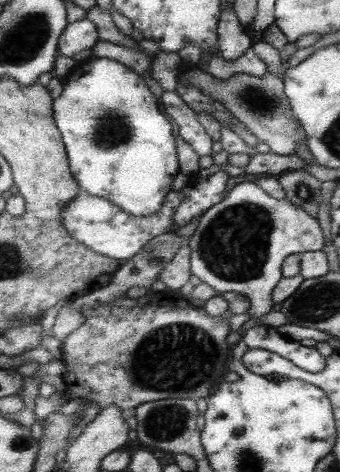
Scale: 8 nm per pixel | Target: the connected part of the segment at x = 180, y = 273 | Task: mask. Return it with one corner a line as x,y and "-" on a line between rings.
183,244
172,257
172,261
159,273
161,288
169,291
178,291
188,283
193,271
190,270
191,249
188,244

